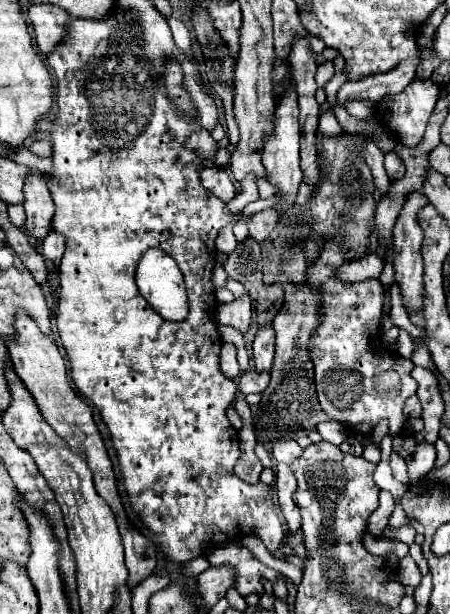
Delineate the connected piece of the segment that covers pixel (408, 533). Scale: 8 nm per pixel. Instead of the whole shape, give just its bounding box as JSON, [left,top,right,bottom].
[386,526,416,544]

